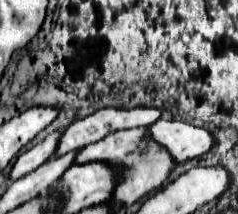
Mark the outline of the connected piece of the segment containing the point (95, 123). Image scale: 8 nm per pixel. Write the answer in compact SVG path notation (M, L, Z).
M102 108L82 120L72 122L68 126L68 130L62 132L54 158L60 158L68 152L76 152L118 130L148 128L158 118L160 118L160 110L156 110L156 108L132 108L132 110Z

